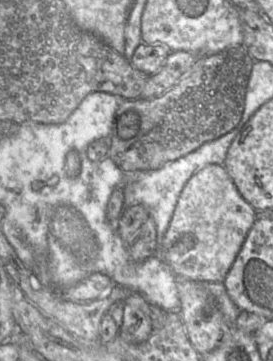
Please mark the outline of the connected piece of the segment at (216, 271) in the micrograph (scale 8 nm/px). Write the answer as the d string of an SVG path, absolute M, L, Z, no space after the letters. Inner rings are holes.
M209 164L200 171L198 171L197 173L195 173L194 175L192 175L191 178L185 184L179 196L177 205L173 212L167 231L165 232L162 242L159 245L159 249L157 243L157 253L153 256L160 256L161 259L168 265L171 271L178 278L185 278L196 282L223 282L227 272L229 271L231 265L233 264L246 238L247 233L249 232L251 226L254 223L256 212L257 211L240 195L232 179L230 178L229 174L224 168L224 165Z

